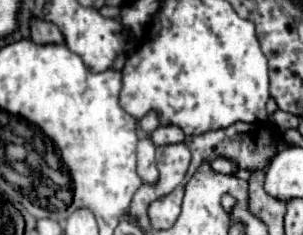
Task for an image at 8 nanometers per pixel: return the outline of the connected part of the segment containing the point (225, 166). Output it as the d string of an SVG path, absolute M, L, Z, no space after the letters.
M216 159L214 163L210 163L210 167L216 173L222 173L222 175L230 175L230 173L234 173L238 169L238 167L234 167L234 163L230 163L230 159Z

